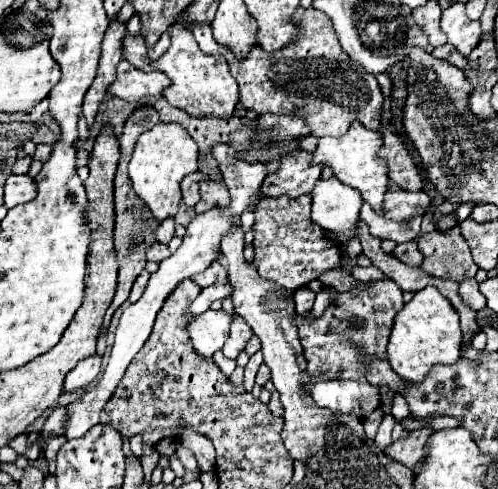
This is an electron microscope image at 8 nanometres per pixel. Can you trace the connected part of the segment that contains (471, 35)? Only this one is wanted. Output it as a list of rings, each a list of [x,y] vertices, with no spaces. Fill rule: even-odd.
[[[451,4],[441,14],[441,30],[447,36],[447,42],[453,44],[459,54],[469,56],[469,52],[481,40],[481,26],[465,16],[465,4]]]

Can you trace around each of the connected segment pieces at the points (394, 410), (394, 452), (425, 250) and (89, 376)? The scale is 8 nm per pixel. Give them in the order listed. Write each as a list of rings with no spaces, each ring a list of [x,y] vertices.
[[[401,394],[393,396],[393,400],[391,400],[391,414],[393,414],[395,420],[407,418],[407,404],[405,404],[405,398]]]
[[[429,428],[415,430],[407,438],[401,438],[399,442],[389,444],[385,448],[385,454],[391,456],[393,460],[399,460],[403,466],[413,470],[419,464],[421,456],[423,456],[423,448],[425,448],[425,442],[427,442],[429,434],[431,434]]]
[[[459,226],[447,232],[429,232],[423,234],[419,240],[419,252],[423,254],[421,268],[439,278],[463,280],[473,278],[479,270],[471,258],[469,246],[459,232]]]
[[[89,356],[85,360],[81,360],[67,376],[63,382],[63,390],[65,392],[79,392],[83,388],[87,388],[99,374],[99,366],[101,366],[101,358],[99,356]]]

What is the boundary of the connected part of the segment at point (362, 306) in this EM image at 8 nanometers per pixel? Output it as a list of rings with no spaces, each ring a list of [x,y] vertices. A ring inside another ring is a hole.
[[[389,278],[353,286],[347,292],[337,294],[337,298],[325,308],[321,318],[295,314],[295,326],[299,330],[299,340],[303,346],[303,356],[307,360],[307,372],[311,380],[303,386],[303,392],[311,392],[319,376],[333,380],[365,381],[366,364],[371,358],[387,358],[385,346],[391,334],[393,318],[403,308],[403,292]]]

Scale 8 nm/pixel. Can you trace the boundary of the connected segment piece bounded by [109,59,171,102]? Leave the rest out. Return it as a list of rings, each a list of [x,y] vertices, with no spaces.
[[[122,59],[117,66],[117,78],[109,86],[109,92],[127,102],[139,102],[145,96],[159,96],[171,84],[169,78],[162,72],[150,73],[138,70],[127,60]]]

